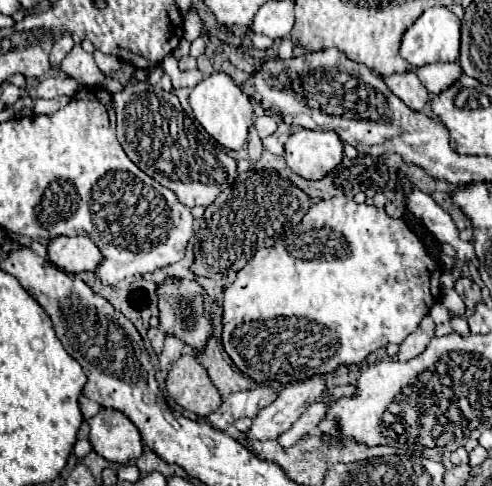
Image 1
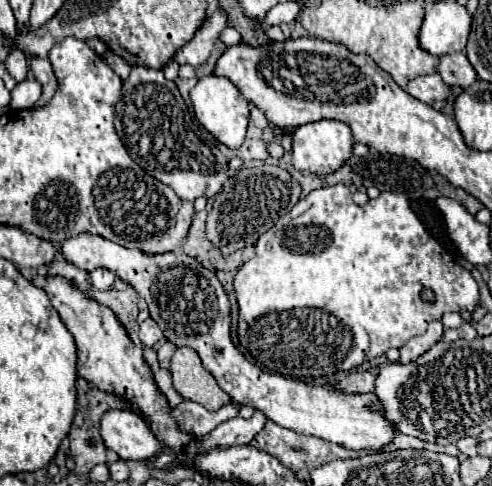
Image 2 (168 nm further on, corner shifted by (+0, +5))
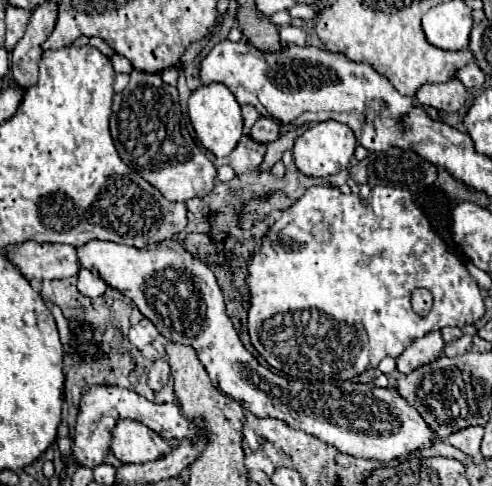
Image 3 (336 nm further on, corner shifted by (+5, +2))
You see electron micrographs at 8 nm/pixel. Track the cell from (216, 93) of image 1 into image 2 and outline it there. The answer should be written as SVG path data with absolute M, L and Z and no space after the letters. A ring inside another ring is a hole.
M205 75L197 81L197 85L191 89L191 101L195 109L197 121L223 145L229 149L237 149L243 145L247 121L249 121L249 109L251 105L243 99L239 89L227 79L219 75Z

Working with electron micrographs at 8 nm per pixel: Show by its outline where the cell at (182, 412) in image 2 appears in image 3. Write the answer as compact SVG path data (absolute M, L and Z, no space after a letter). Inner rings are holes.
M96 384L80 398L74 444L72 444L72 450L70 450L70 456L72 456L74 464L76 466L86 466L86 468L100 466L106 460L108 452L110 452L112 428L122 418L138 420L138 422L142 422L144 426L148 426L150 430L154 430L156 434L160 434L166 440L170 440L170 438L192 438L196 434L198 422L200 422L200 420L196 420L190 426L188 420L180 414L178 404L156 404L156 402L150 402L144 396L140 396L140 394L136 394L128 388Z

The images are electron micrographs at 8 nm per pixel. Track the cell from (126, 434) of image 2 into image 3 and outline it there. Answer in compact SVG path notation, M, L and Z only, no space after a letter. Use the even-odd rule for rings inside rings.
M120 420L112 432L112 452L124 464L144 464L166 456L172 452L172 446L144 424L136 420Z

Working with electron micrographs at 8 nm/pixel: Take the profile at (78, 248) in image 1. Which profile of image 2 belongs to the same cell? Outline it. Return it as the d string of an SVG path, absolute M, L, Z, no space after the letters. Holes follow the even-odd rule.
M79 233L77 237L69 237L61 243L61 253L63 257L77 265L83 271L93 271L97 267L107 267L111 271L115 271L125 283L129 283L149 305L149 313L151 319L161 327L163 335L173 341L177 347L191 347L199 353L203 367L215 377L215 381L219 383L219 387L231 395L233 401L249 405L253 409L263 411L271 421L275 421L281 427L293 429L297 433L303 435L313 435L337 445L343 445L347 449L375 449L379 451L383 445L387 445L393 435L395 429L391 427L391 423L387 419L381 417L379 407L377 407L377 397L373 393L365 393L365 395L343 395L339 391L335 391L333 387L313 387L295 379L285 379L279 373L263 373L259 367L255 367L249 359L245 359L237 347L231 341L231 333L229 333L229 325L231 325L231 317L229 317L229 301L227 301L227 293L223 291L215 271L203 267L197 259L187 257L185 253L163 253L163 255L145 255L137 249L125 249L109 239L103 239L99 235L91 235L91 233Z

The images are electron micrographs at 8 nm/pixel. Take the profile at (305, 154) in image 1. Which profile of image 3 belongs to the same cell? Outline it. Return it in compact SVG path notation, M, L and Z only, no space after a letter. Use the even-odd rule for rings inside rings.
M326 120L326 122L314 122L308 126L308 130L304 134L300 134L296 138L296 144L292 148L294 154L294 162L298 166L298 170L306 176L332 176L344 168L350 166L350 160L354 156L354 148L356 148L356 138L354 132L336 120Z

